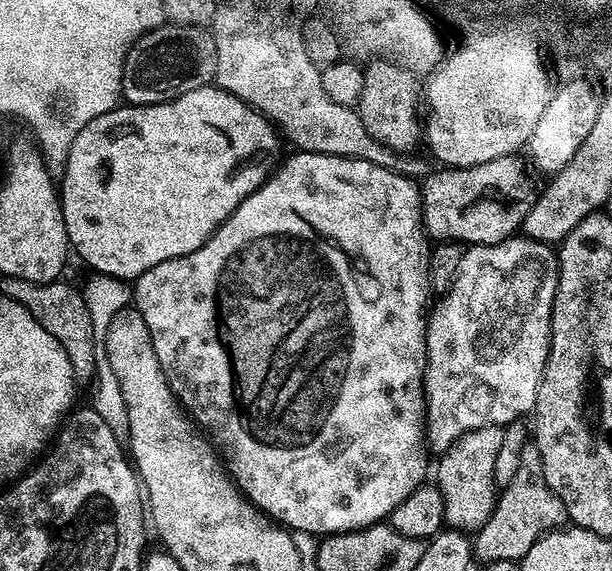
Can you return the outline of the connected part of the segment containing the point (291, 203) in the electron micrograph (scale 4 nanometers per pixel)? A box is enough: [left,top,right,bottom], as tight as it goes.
[131,152,431,535]

